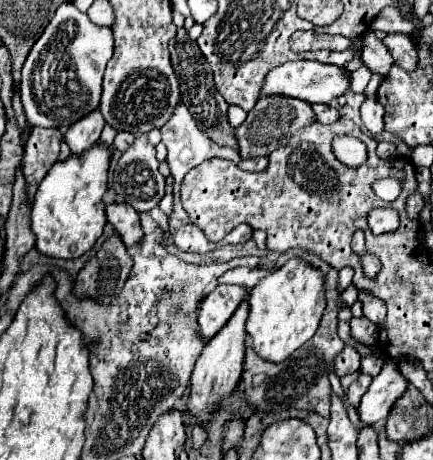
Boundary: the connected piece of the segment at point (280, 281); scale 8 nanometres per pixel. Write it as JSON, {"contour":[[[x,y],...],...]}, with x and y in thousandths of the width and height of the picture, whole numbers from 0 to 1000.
{"contour":[[[679,559],[656,580],[610,602],[577,633],[577,680],[568,698],[568,724],[582,733],[582,759],[596,776],[624,789],[647,789],[730,724],[734,702],[744,693],[744,676],[753,667],[744,620],[744,593]]]}

